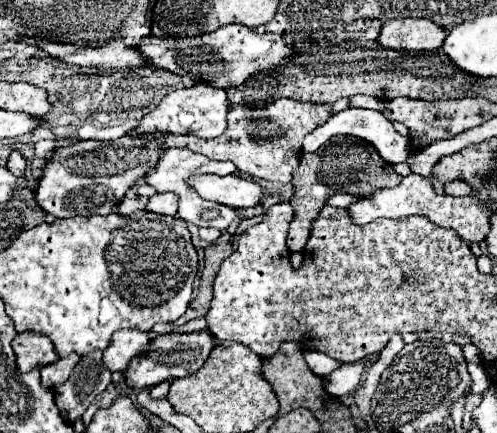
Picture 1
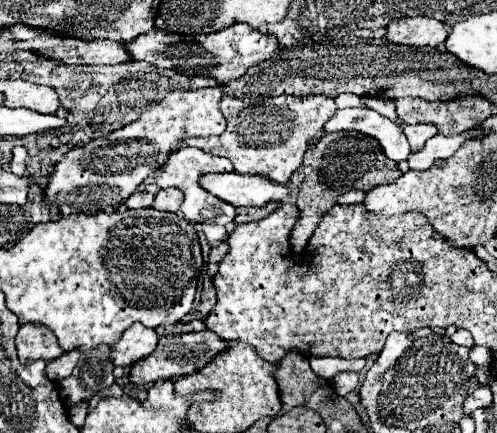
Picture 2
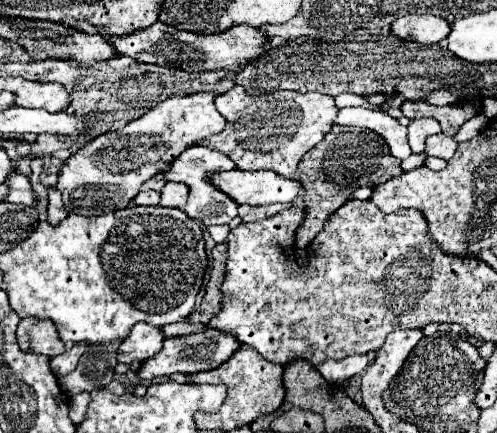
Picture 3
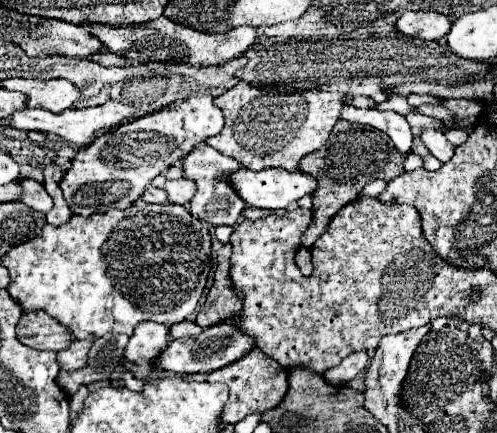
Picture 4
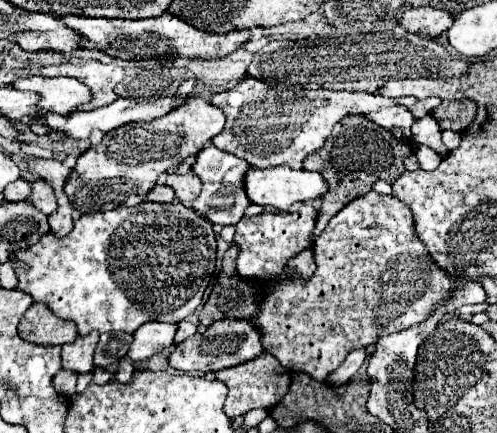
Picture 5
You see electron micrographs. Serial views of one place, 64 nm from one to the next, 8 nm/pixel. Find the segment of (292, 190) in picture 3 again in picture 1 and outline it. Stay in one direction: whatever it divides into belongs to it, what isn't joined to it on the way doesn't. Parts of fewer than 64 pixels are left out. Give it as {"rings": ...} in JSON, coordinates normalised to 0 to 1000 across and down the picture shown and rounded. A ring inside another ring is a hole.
{"rings":[[[402,402],[402,406],[382,406],[370,420],[386,439],[394,439],[402,457],[463,480],[499,480],[507,471],[519,471],[523,457],[531,457],[531,443],[515,420],[483,411],[475,402],[459,406]]]}

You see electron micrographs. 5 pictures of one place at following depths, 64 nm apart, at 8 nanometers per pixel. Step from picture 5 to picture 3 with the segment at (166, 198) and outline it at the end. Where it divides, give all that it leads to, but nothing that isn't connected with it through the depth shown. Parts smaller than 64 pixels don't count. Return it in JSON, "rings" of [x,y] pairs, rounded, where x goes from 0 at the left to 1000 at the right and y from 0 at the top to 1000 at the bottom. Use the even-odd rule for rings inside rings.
{"rings":[[[286,439],[286,443],[274,448],[274,457],[266,467],[278,471],[278,476],[306,476],[306,471],[322,467],[318,457],[322,457],[318,443],[310,443],[310,439]]]}

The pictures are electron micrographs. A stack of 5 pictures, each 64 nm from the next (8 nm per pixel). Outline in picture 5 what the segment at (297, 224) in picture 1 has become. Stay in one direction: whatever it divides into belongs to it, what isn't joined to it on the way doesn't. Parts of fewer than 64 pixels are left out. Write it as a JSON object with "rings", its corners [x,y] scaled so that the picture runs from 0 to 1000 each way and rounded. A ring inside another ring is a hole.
{"rings":[[[704,263],[692,277],[684,277],[668,296],[668,309],[656,323],[652,342],[644,342],[636,356],[624,356],[620,365],[612,365],[612,393],[632,393],[632,397],[648,402],[652,420],[660,425],[660,443],[652,453],[644,453],[648,476],[640,485],[636,527],[628,531],[628,550],[640,550],[644,536],[652,536],[664,503],[672,494],[680,494],[704,462],[740,448],[757,416],[777,416],[777,420],[797,416],[813,397],[809,374],[825,356],[829,356],[825,333],[805,333],[785,305],[765,300],[765,291],[757,291],[753,282],[744,282],[728,268]]]}

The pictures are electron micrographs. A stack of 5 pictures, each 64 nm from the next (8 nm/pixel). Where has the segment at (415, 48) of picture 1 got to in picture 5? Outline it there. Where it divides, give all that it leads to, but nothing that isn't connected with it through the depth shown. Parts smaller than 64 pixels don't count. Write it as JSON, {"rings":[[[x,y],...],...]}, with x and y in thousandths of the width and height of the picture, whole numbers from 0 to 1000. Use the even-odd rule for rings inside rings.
{"rings":[[[865,14],[825,18],[809,32],[805,55],[817,65],[817,74],[849,79],[861,88],[881,88],[909,60],[909,37],[893,23],[877,23]]]}

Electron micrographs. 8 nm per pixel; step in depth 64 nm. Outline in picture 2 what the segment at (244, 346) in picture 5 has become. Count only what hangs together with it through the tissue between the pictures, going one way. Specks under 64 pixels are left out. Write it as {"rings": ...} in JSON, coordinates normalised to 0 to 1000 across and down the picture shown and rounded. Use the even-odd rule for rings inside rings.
{"rings":[[[410,762],[410,767],[386,767],[386,771],[346,771],[346,776],[326,776],[318,785],[314,808],[278,831],[258,873],[266,887],[274,891],[294,891],[294,887],[310,887],[310,882],[326,882],[326,878],[342,878],[342,873],[362,873],[362,868],[378,868],[382,859],[402,855],[410,841],[419,841],[419,831],[431,831],[439,822],[439,813],[447,813],[447,804],[455,804],[455,790],[443,785],[427,762]]]}

